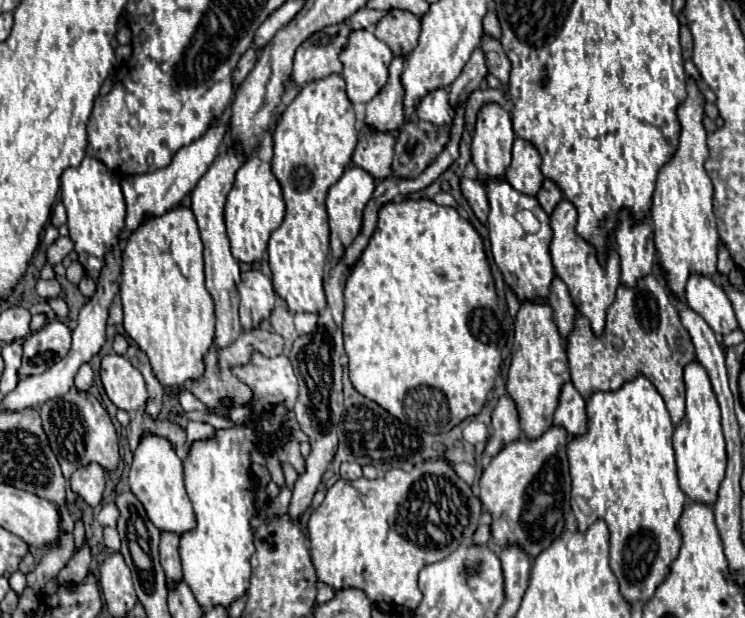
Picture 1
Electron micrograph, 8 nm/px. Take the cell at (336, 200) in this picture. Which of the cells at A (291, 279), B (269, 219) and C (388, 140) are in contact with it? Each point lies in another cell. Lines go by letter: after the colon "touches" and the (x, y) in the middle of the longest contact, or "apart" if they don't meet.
A: touches (327, 212)
B: apart
C: touches (365, 171)

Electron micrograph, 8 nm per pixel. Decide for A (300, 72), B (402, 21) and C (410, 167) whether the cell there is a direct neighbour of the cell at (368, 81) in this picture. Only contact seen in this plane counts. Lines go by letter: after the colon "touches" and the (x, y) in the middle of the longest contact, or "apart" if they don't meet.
A: touches (342, 51)
B: touches (384, 42)
C: apart

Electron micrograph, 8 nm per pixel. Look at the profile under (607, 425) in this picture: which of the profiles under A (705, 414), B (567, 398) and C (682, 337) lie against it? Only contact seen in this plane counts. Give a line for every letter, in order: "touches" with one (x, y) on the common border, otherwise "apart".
A: touches (676, 467)
B: touches (586, 423)
C: touches (653, 387)

